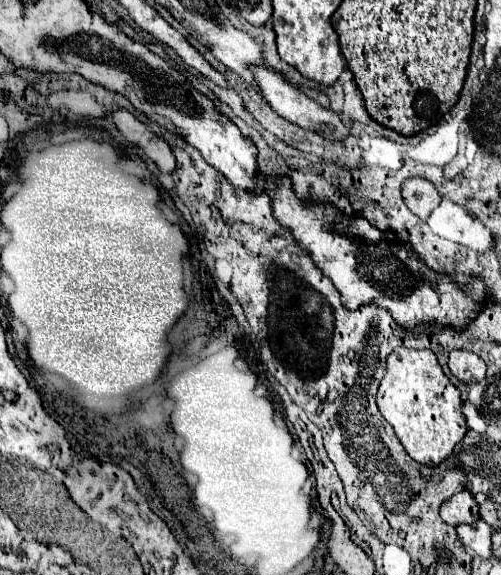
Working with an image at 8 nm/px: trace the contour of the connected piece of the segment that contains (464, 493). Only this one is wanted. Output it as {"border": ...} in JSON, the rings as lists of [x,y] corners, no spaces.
{"border":[[[459,488],[449,500],[443,502],[441,518],[451,526],[457,526],[463,522],[465,524],[475,522],[475,520],[479,520],[479,506],[469,490]]]}

